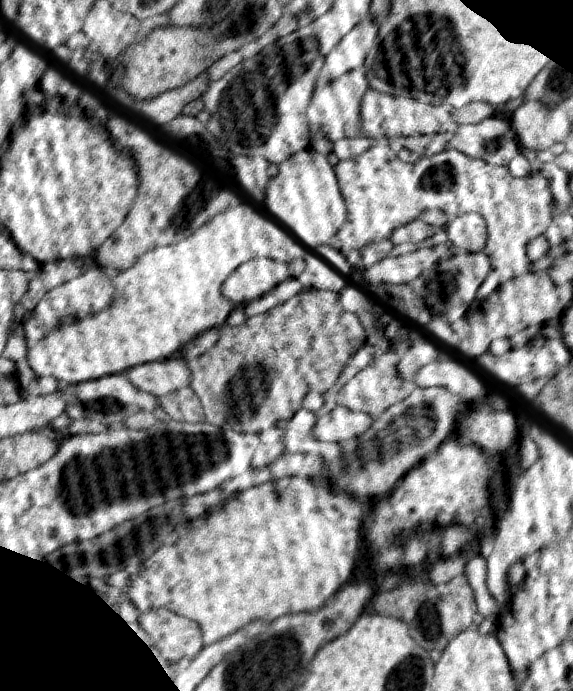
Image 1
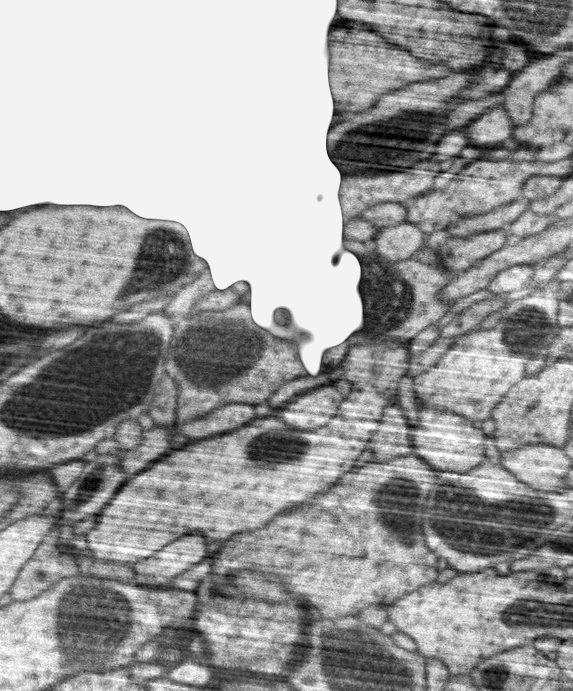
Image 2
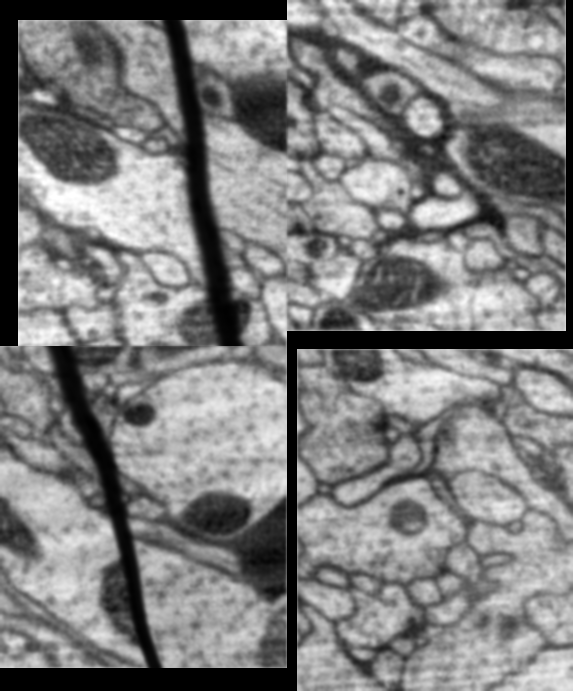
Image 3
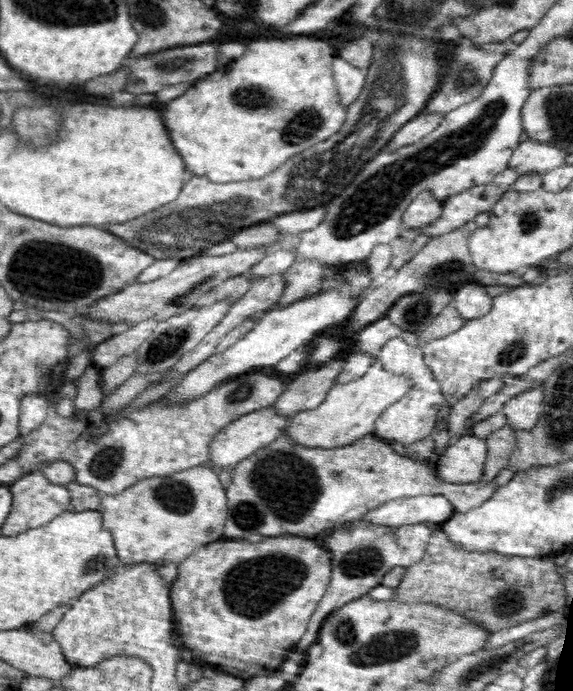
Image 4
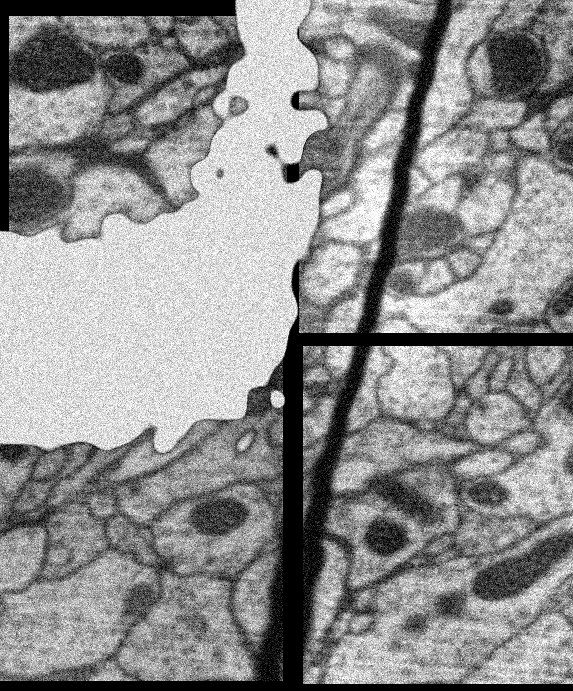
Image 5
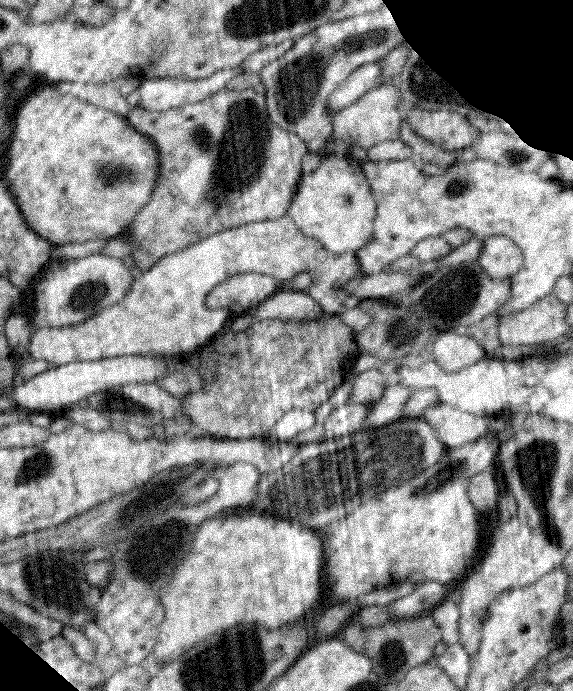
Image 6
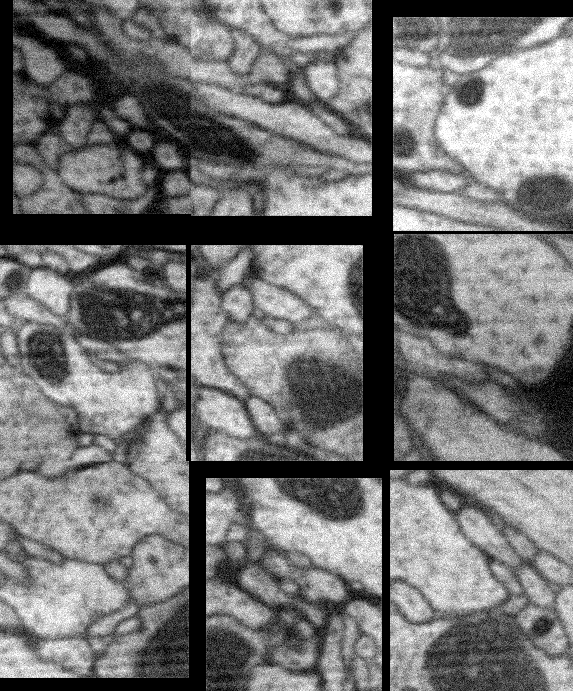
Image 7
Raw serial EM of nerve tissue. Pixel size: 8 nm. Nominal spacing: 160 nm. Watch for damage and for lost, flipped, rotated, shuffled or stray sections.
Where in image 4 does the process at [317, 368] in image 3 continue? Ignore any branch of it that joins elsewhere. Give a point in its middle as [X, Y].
[522, 413]

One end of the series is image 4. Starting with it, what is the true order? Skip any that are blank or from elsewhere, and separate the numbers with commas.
4, 5, 6, 1, 2, 7, 3

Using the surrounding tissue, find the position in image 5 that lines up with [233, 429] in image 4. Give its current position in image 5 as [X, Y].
[268, 432]

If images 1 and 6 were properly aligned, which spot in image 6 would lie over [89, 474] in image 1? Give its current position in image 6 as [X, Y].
[66, 458]

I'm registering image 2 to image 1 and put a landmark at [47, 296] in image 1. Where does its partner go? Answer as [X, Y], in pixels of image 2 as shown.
[167, 565]

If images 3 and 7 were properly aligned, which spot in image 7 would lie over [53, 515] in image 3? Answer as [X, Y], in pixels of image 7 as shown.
[312, 182]

